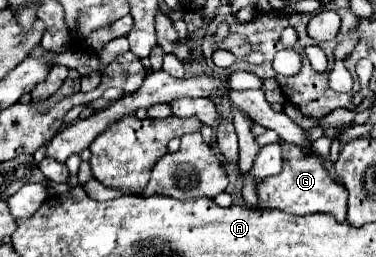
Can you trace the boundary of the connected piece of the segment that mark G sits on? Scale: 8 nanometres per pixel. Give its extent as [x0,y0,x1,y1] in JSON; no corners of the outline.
[257,141,347,223]

